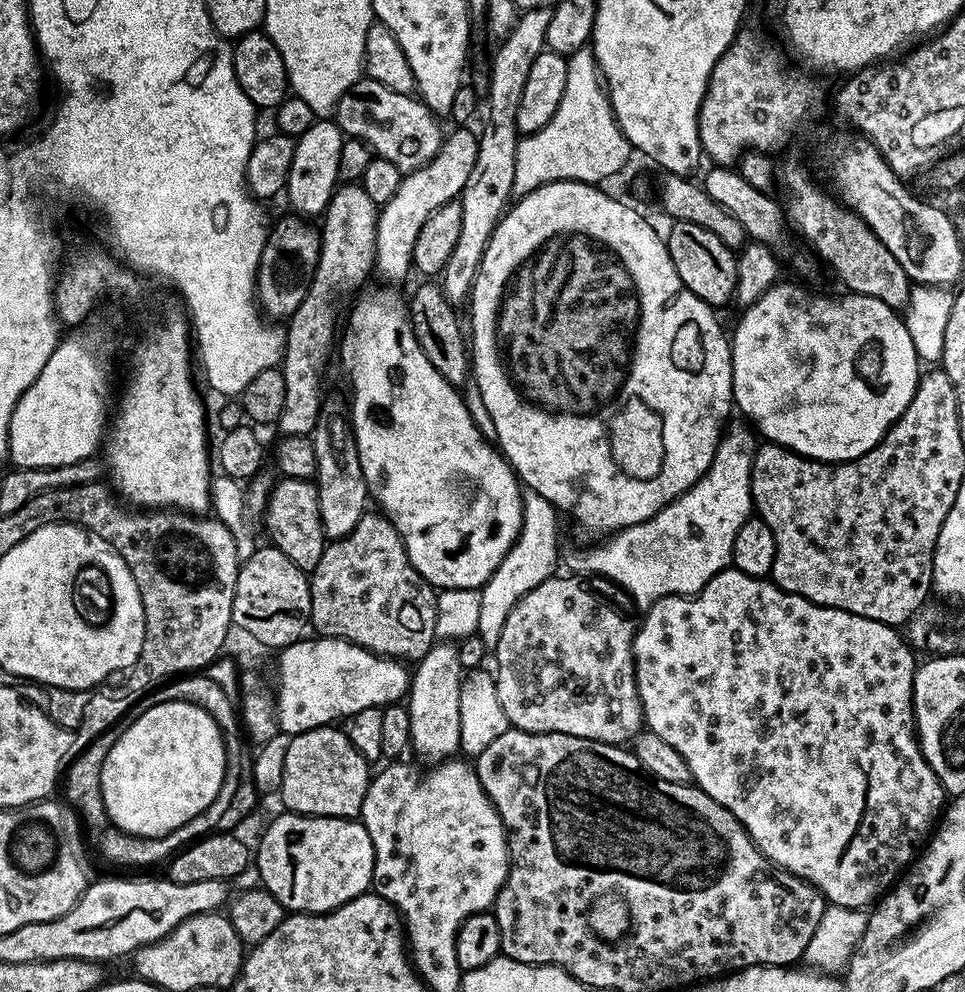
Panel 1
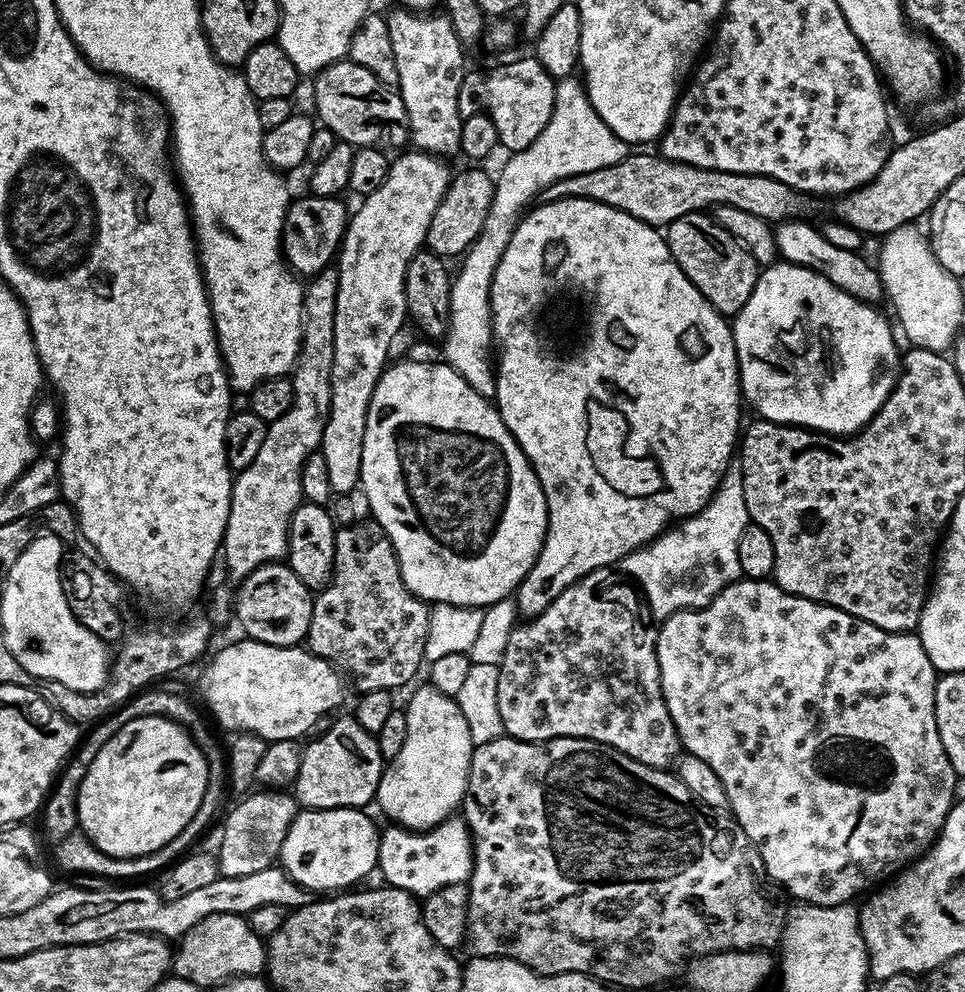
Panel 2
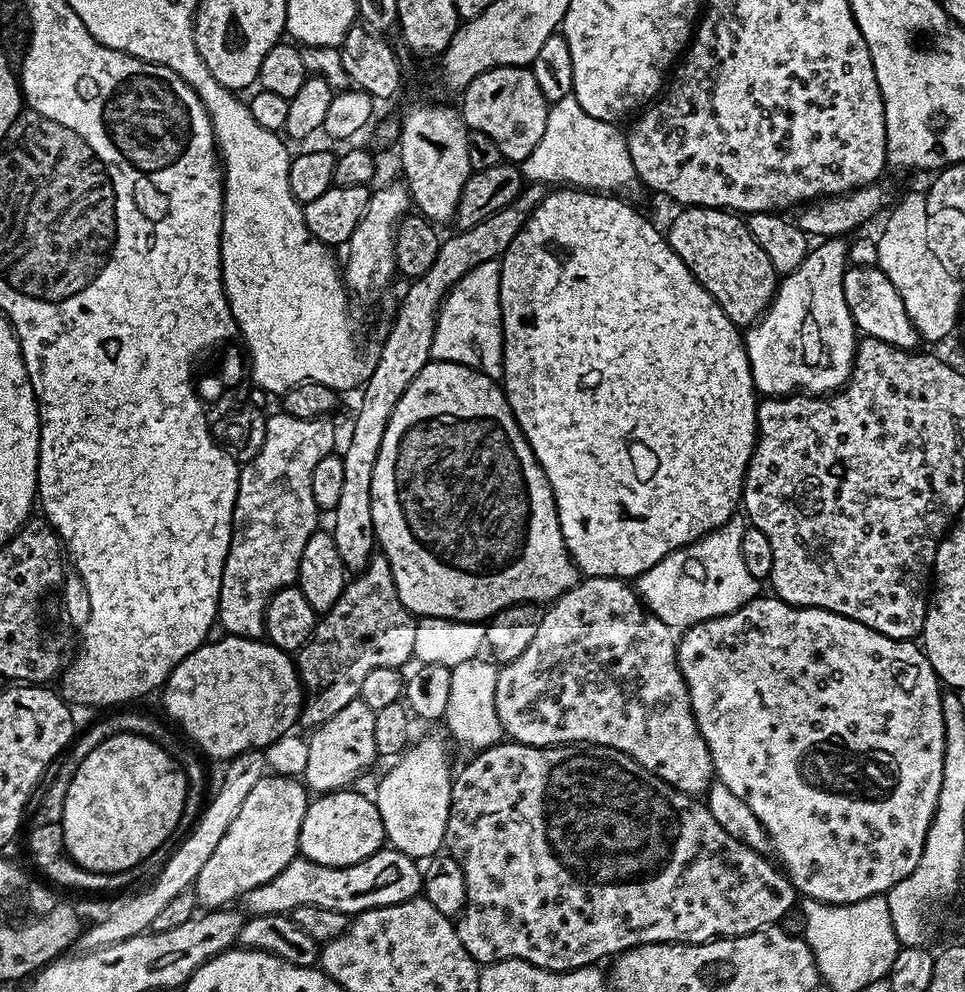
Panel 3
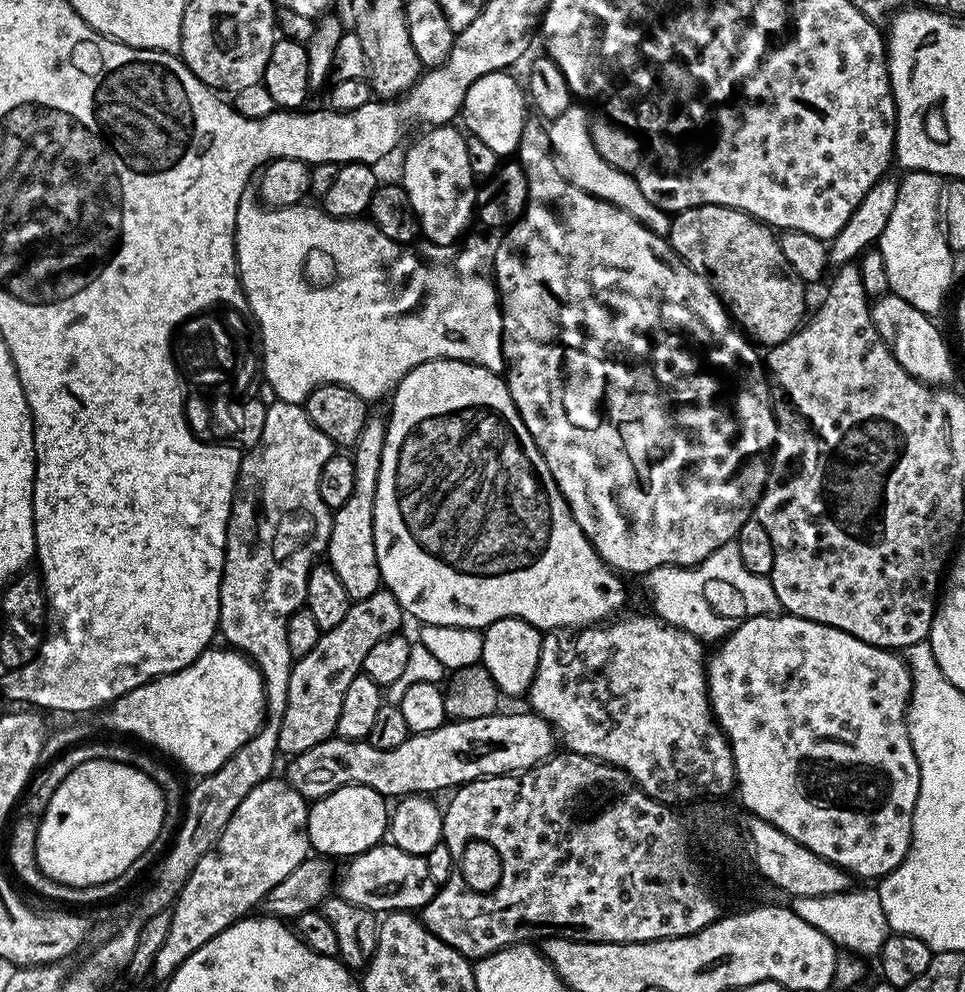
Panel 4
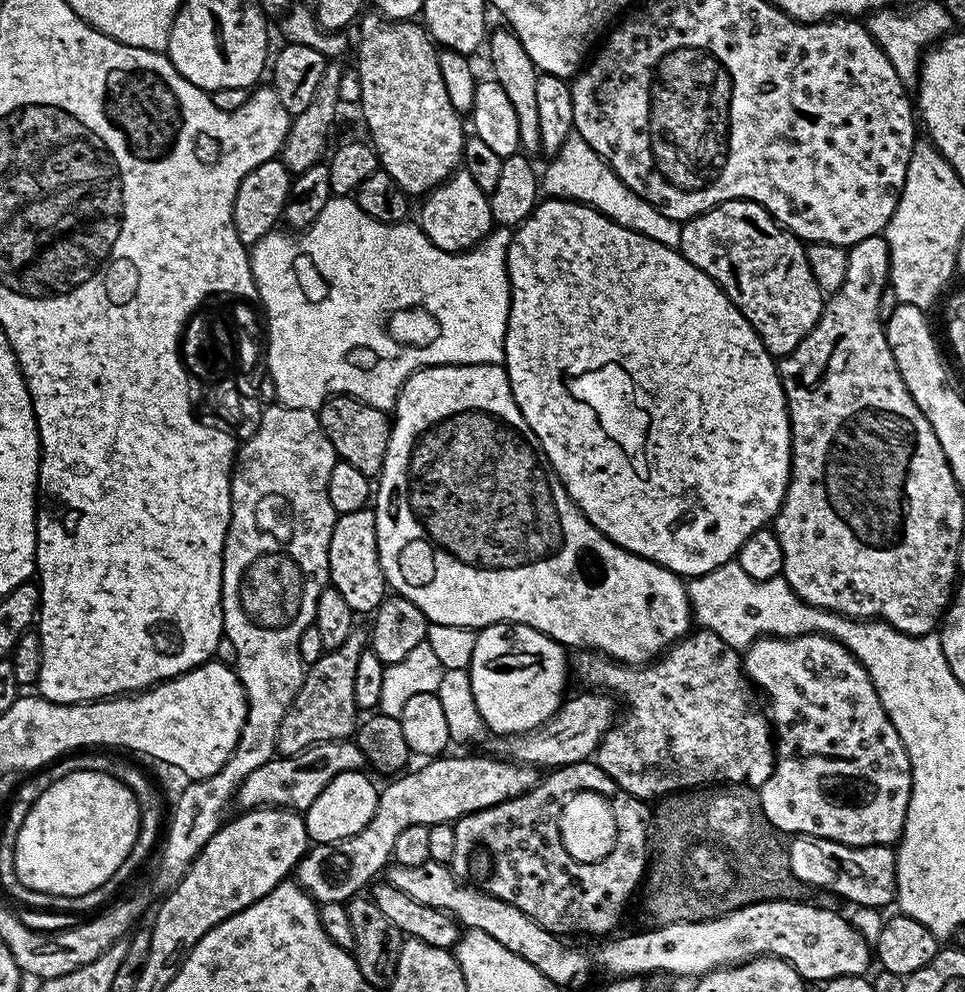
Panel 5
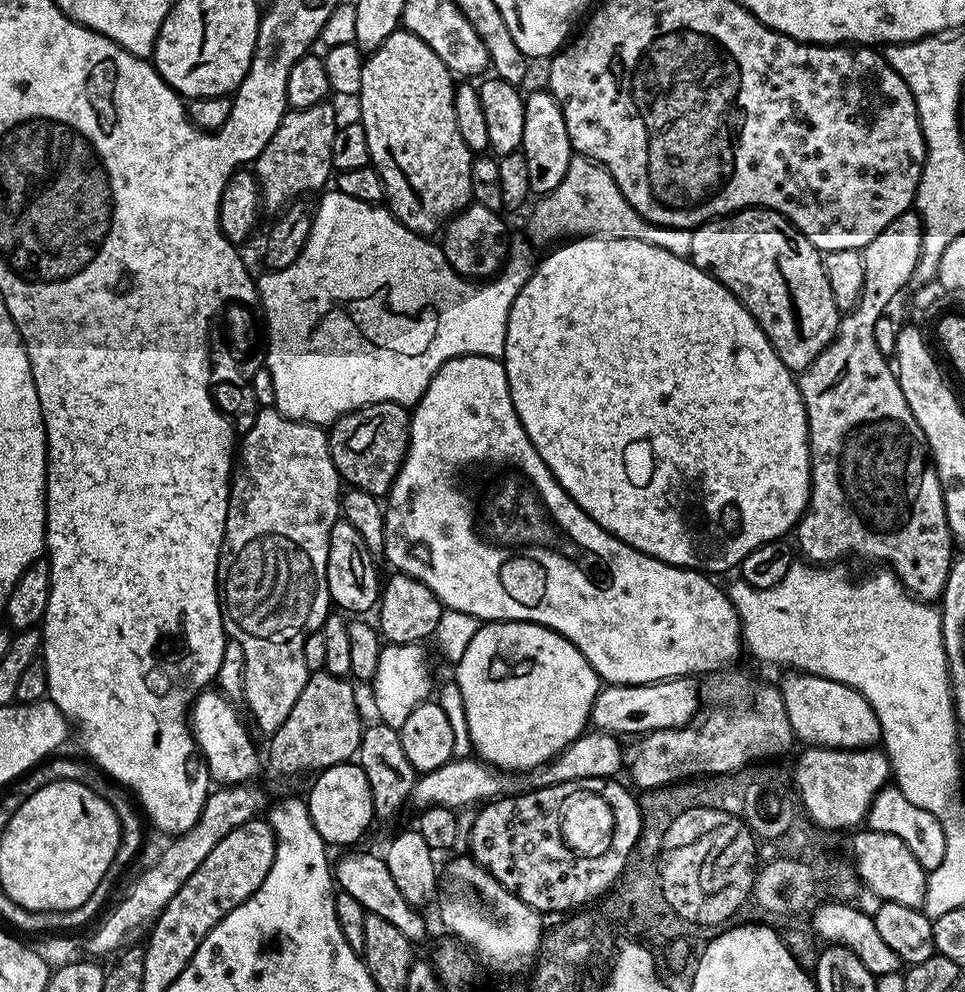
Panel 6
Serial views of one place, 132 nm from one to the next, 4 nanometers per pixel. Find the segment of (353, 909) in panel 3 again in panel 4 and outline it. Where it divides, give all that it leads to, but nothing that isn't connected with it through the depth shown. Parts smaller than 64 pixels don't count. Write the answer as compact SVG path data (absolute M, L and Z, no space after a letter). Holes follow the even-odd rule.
M381 842L347 861L344 873L338 876L338 896L350 904L368 908L375 914L412 912L425 908L434 895L424 857L406 854L396 844Z

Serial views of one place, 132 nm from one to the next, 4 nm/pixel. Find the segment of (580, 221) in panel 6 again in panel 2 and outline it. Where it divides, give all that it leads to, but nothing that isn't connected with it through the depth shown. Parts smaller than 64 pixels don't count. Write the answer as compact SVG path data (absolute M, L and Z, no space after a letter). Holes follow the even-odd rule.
M575 75L557 80L554 110L550 114L550 122L546 122L546 130L542 130L542 134L538 134L538 138L534 138L526 150L511 153L507 157L509 160L501 166L500 173L495 173L496 189L489 221L519 221L525 209L546 186L562 178L570 178L570 174L586 174L586 170L614 166L614 162L622 162L622 158L629 155L629 152L630 145L618 138L618 134L614 134L610 126L602 122L602 118L598 118L598 110L594 110L583 83Z

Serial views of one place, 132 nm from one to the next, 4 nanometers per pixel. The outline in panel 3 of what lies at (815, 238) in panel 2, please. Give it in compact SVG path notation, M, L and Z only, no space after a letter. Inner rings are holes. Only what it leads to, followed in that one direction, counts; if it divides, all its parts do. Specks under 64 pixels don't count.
M879 266L849 267L844 274L844 293L846 306L852 311L852 320L864 336L876 336L896 348L909 350L915 349L916 343L921 343L920 331L914 326L910 314L906 314L906 306L902 306L902 294L894 290L894 282L886 278Z

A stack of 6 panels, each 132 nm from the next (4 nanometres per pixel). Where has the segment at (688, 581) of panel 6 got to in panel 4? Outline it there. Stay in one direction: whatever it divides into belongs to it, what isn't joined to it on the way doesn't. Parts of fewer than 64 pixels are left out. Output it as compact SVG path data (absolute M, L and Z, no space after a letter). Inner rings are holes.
M428 360L425 364L419 364L417 368L410 370L404 375L403 380L396 385L391 400L392 417L389 415L386 420L388 429L386 430L386 442L382 450L382 470L378 470L378 490L374 498L374 546L378 554L378 566L380 567L380 578L383 587L394 594L396 601L400 603L401 608L404 609L405 613L411 619L413 616L414 619L420 620L419 623L421 625L466 626L467 628L483 630L489 624L493 624L495 620L513 616L519 620L525 620L528 624L533 624L533 626L541 630L564 630L560 628L579 630L607 621L621 611L619 608L624 604L624 584L620 580L623 579L597 554L592 543L586 538L586 534L582 534L582 526L578 526L578 522L574 522L574 514L570 510L566 498L558 490L558 486L550 474L550 466L546 466L546 458L542 458L542 454L538 450L538 446L534 442L530 430L526 430L526 422L522 422L522 418L514 406L514 398L510 394L507 379L503 375L494 373L489 368L483 368L477 364L470 364L467 360Z

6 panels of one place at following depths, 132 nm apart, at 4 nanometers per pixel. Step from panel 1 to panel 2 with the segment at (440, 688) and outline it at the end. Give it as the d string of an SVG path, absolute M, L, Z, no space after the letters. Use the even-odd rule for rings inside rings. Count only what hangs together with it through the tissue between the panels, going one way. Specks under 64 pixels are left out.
M431 686L418 689L406 705L406 743L402 750L398 750L398 758L394 758L385 767L378 782L375 803L380 804L381 810L392 819L389 821L399 827L413 830L436 827L443 820L449 819L455 813L452 812L455 808L457 811L463 805L473 747L470 726L466 726L466 718L462 718L462 710L456 705L455 699Z

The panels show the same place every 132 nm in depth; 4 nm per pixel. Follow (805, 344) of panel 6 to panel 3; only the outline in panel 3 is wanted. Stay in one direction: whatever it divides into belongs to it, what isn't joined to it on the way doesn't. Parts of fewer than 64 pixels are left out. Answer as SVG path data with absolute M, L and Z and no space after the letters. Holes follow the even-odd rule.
M685 207L666 228L666 239L732 324L751 326L764 315L776 295L778 274L770 266L766 250L754 242L754 234L737 213L723 208Z

